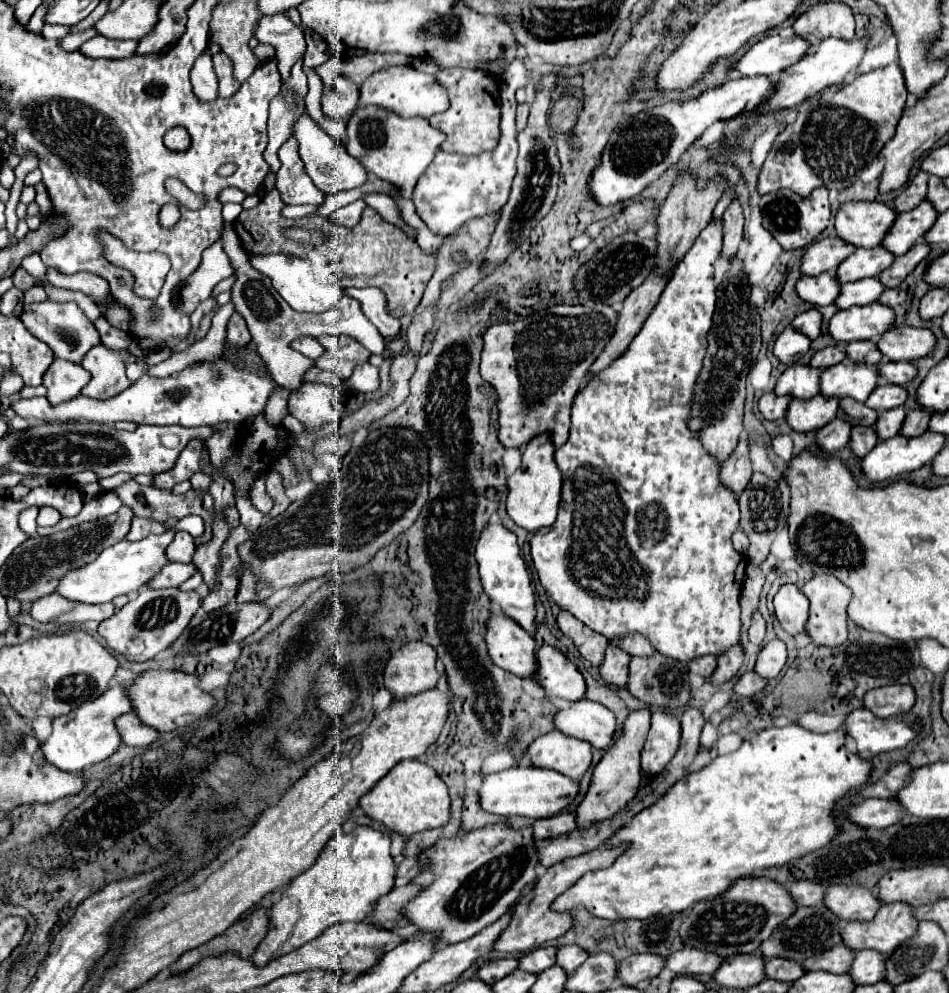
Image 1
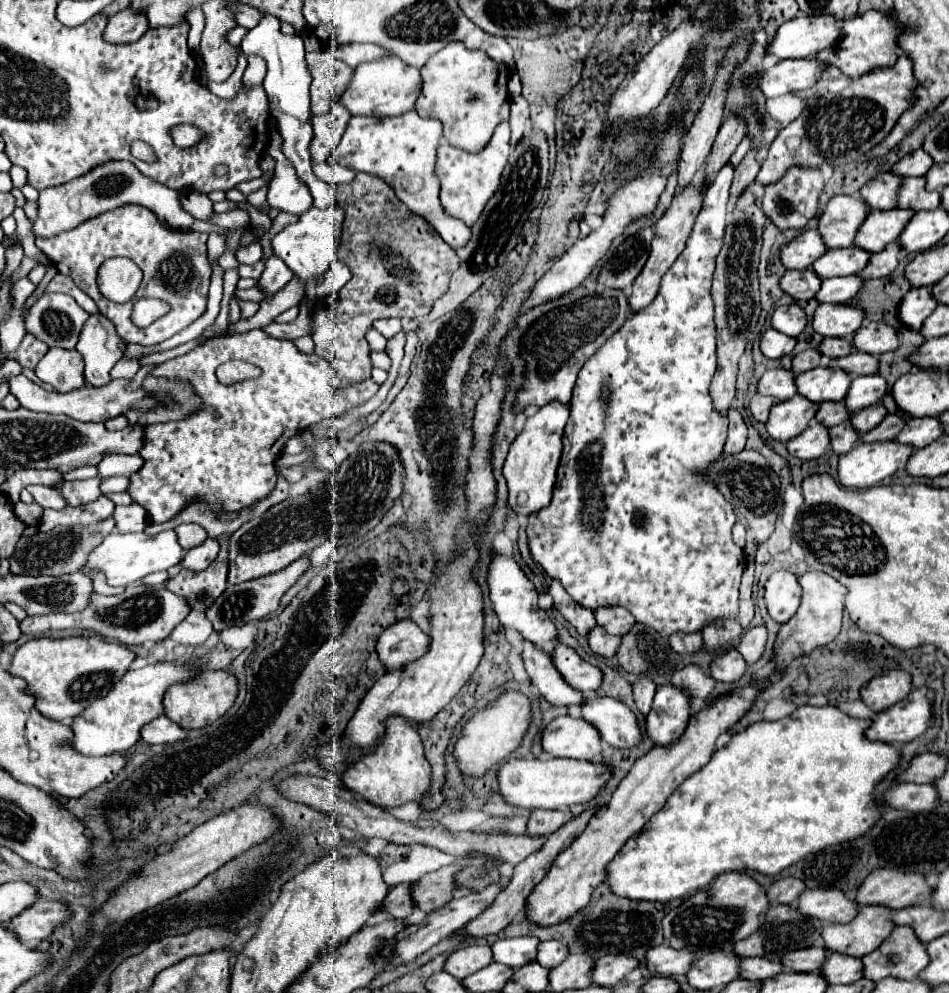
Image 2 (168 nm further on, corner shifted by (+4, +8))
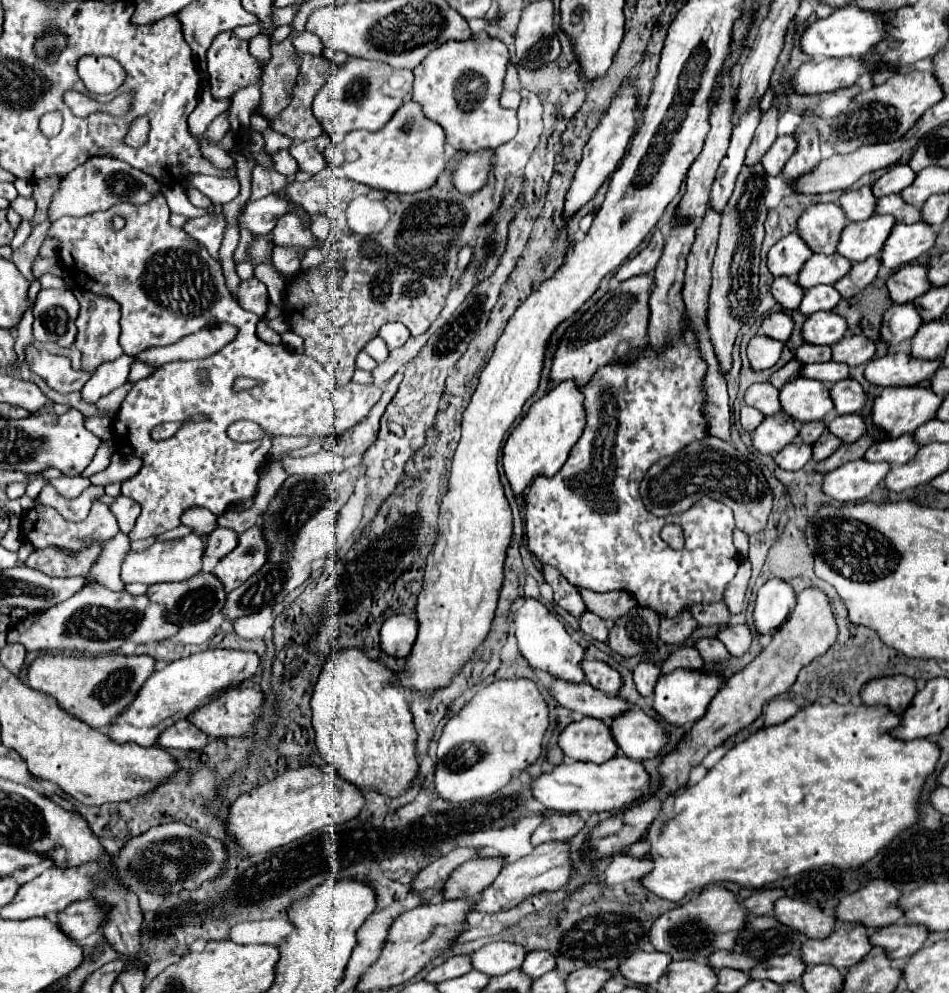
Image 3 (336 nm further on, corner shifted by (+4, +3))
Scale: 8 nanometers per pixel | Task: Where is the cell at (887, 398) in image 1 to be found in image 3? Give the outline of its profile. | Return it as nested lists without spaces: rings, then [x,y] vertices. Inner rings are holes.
[[[844,379],[834,383],[834,387],[830,389],[830,395],[838,415],[858,413],[866,405],[866,391],[856,379]]]

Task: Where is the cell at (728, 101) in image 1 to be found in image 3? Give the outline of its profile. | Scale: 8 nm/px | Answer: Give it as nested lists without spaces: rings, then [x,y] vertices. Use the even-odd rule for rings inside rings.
[[[860,59],[808,61],[800,65],[796,75],[790,79],[790,87],[796,95],[820,95],[854,85],[860,73],[866,73]]]

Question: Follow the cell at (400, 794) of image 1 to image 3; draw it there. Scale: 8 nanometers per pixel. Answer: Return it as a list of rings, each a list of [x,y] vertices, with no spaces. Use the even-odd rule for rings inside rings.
[[[338,651],[324,665],[310,701],[316,747],[338,775],[358,789],[372,789],[384,797],[404,795],[416,775],[416,727],[402,687],[392,685],[392,671],[370,661],[364,651]]]

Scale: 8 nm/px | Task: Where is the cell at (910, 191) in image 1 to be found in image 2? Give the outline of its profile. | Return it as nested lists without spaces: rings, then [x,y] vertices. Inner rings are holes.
[[[882,172],[860,188],[860,198],[870,210],[890,210],[896,206],[900,182],[902,178],[890,172]]]

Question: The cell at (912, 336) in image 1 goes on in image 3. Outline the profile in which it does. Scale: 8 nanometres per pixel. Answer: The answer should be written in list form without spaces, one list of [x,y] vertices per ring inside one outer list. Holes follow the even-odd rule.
[[[846,335],[840,343],[832,345],[832,359],[848,363],[850,367],[868,363],[876,355],[876,345],[864,335]]]

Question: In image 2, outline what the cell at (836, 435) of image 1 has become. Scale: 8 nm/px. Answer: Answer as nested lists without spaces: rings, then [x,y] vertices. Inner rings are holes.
[[[814,422],[800,436],[792,438],[786,444],[786,448],[792,456],[798,456],[800,460],[816,460],[818,456],[822,456],[830,448],[828,428]]]

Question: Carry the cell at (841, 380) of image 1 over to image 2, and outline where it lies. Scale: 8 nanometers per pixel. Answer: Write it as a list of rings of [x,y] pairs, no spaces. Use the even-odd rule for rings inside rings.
[[[818,366],[796,376],[798,394],[814,404],[840,402],[848,392],[848,384],[850,376],[844,370],[830,370],[826,366]]]

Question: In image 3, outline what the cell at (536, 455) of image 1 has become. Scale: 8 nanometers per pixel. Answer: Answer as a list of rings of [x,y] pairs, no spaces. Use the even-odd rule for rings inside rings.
[[[564,381],[538,399],[520,425],[510,433],[504,447],[504,473],[512,485],[516,499],[524,499],[524,491],[536,477],[554,477],[568,459],[570,447],[582,435],[584,409],[580,389],[572,381]]]

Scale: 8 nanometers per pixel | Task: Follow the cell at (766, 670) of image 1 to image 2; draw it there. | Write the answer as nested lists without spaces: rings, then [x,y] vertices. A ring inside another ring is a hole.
[[[756,626],[750,630],[744,630],[744,634],[738,640],[738,652],[744,656],[744,660],[748,664],[756,662],[762,652],[764,652],[764,644],[766,644],[766,628],[764,626]]]

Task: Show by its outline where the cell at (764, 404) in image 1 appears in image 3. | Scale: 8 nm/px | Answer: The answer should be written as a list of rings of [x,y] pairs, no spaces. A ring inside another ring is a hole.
[[[742,405],[742,409],[740,409],[740,425],[742,425],[746,431],[752,433],[762,421],[764,421],[764,415],[762,415],[760,411],[756,411],[756,407]]]

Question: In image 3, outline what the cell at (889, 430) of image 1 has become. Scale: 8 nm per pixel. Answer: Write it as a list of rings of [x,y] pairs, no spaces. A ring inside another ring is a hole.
[[[838,415],[832,421],[828,421],[828,431],[834,433],[844,443],[854,443],[866,433],[866,421],[862,415]]]

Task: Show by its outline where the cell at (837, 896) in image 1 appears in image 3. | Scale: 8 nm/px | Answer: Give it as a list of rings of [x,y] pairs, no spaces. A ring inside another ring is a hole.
[[[782,897],[776,901],[774,917],[780,923],[794,927],[796,931],[800,931],[812,939],[828,937],[838,923],[838,919],[834,915],[826,915],[820,907],[814,907],[806,901],[790,899],[790,897]]]

